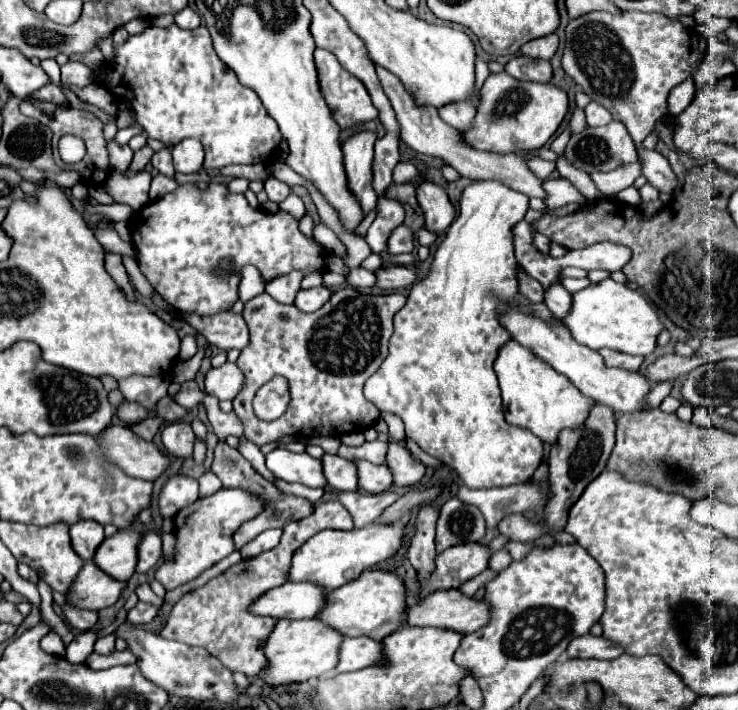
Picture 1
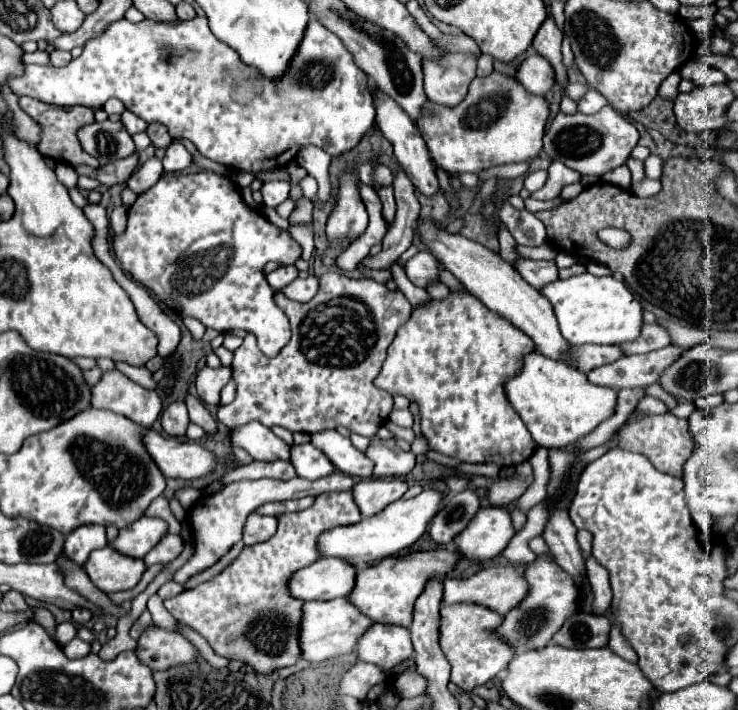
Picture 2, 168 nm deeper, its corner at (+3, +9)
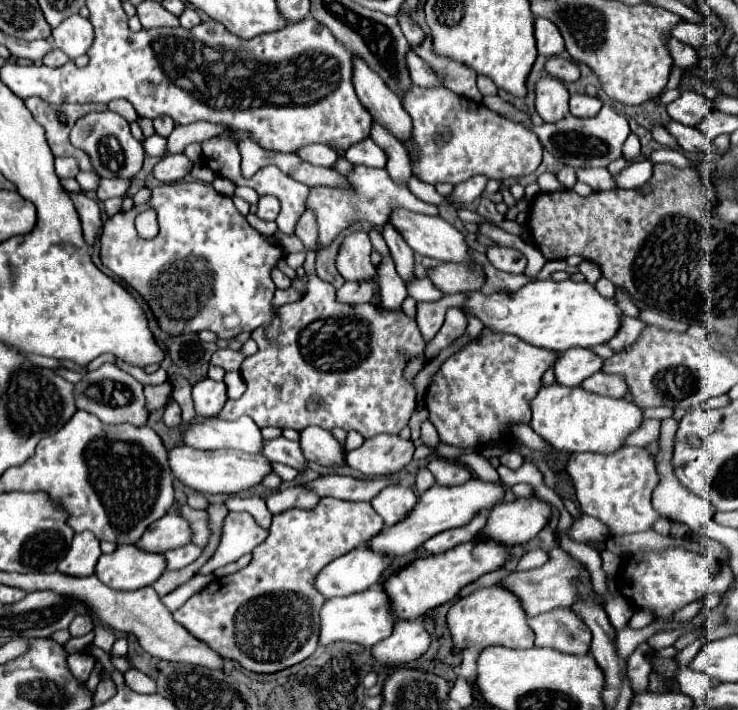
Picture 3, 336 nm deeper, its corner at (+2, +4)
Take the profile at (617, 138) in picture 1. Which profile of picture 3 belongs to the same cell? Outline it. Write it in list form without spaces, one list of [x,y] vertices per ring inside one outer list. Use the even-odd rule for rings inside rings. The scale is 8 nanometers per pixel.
[[[603,106],[593,118],[577,118],[569,114],[555,124],[533,126],[533,130],[547,152],[551,152],[565,166],[573,168],[605,168],[609,162],[621,158],[621,148],[631,134],[627,118],[609,106]]]

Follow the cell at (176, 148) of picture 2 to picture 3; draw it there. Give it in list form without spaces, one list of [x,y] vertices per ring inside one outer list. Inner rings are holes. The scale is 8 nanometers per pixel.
[[[171,154],[161,158],[161,162],[153,168],[153,174],[157,180],[169,184],[183,180],[191,170],[191,160],[185,154]]]

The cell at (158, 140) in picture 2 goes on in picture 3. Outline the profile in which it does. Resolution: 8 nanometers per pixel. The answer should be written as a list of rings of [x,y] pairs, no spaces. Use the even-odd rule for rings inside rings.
[[[161,116],[161,118],[155,118],[153,120],[153,126],[155,126],[155,132],[163,138],[167,138],[175,126],[175,122],[169,118],[169,116]]]

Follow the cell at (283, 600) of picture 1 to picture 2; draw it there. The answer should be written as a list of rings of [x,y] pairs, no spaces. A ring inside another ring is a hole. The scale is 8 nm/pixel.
[[[320,557],[310,567],[296,571],[290,579],[290,593],[304,601],[346,597],[354,589],[356,567],[346,559]]]

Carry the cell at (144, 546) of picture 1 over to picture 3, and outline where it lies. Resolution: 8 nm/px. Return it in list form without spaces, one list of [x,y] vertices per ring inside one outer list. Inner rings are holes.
[[[185,544],[181,548],[167,550],[163,556],[167,562],[167,570],[179,570],[179,568],[191,564],[199,554],[201,554],[201,550],[195,544]]]

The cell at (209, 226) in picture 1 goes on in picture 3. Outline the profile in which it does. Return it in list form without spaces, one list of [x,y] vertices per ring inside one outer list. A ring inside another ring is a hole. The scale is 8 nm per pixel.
[[[173,182],[161,184],[151,190],[149,202],[133,206],[125,214],[111,216],[101,230],[101,262],[121,280],[129,282],[151,306],[159,326],[167,334],[183,332],[201,332],[211,330],[217,338],[235,338],[239,332],[253,332],[255,328],[265,328],[267,340],[273,344],[279,340],[279,326],[275,322],[277,308],[273,306],[276,286],[271,279],[271,270],[277,266],[279,258],[285,252],[261,236],[255,228],[249,226],[245,216],[237,212],[229,196],[219,194],[211,184],[205,182]],[[153,208],[157,212],[159,234],[151,240],[145,240],[137,234],[133,220],[139,212]]]

